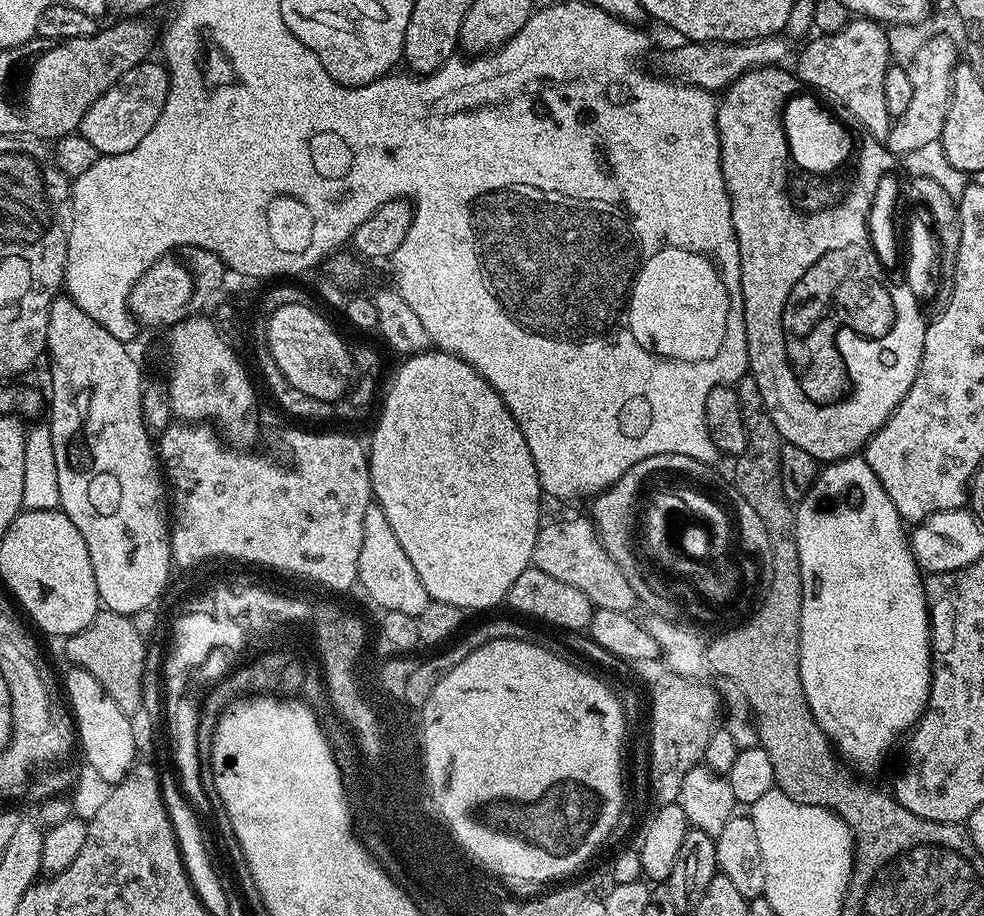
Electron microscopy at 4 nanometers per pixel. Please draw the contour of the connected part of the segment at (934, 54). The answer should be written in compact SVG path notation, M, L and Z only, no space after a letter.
M932 36L916 48L912 61L906 64L910 74L910 83L914 85L914 95L910 101L910 110L891 121L887 145L893 157L903 158L912 150L919 150L930 142L939 140L942 126L946 124L946 114L952 101L952 75L956 69L956 44L948 36Z

